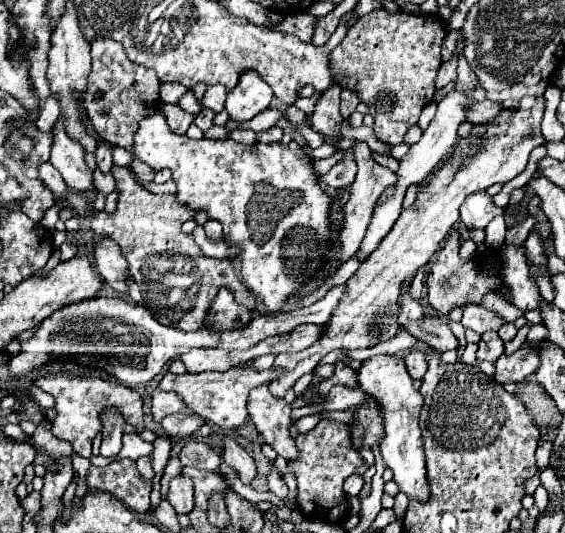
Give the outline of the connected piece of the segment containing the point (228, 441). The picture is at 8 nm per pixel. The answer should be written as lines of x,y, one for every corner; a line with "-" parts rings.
231,435
223,437
223,461
239,473
243,483
251,483
251,479
257,475
253,457

